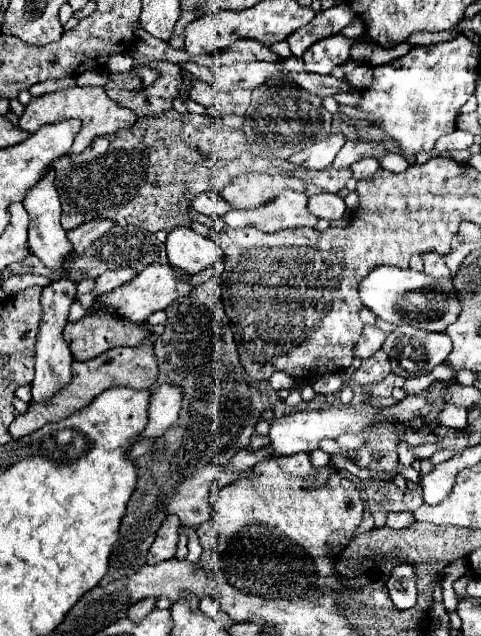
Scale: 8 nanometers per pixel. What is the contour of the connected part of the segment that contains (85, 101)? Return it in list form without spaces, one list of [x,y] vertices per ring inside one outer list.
[[[73,86],[67,90],[55,90],[43,96],[35,96],[25,112],[19,118],[19,128],[21,130],[29,130],[35,132],[41,124],[49,124],[49,122],[61,122],[61,120],[69,120],[69,118],[79,118],[83,120],[85,126],[81,126],[81,132],[77,134],[75,142],[73,142],[73,154],[83,152],[97,136],[105,136],[105,134],[113,134],[119,128],[131,128],[137,122],[137,114],[131,108],[121,108],[115,100],[109,100],[105,88],[101,86]]]

